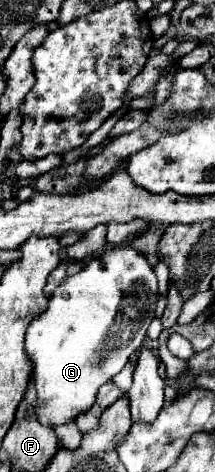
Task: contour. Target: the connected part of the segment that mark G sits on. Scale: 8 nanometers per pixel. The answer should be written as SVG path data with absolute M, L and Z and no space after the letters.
M116 246L92 258L82 272L68 276L54 290L48 308L40 312L26 330L26 352L32 360L32 374L38 390L36 414L42 424L64 424L94 404L98 388L124 368L130 354L136 352L146 338L146 330L154 318L156 300L156 274L146 256L132 246Z

